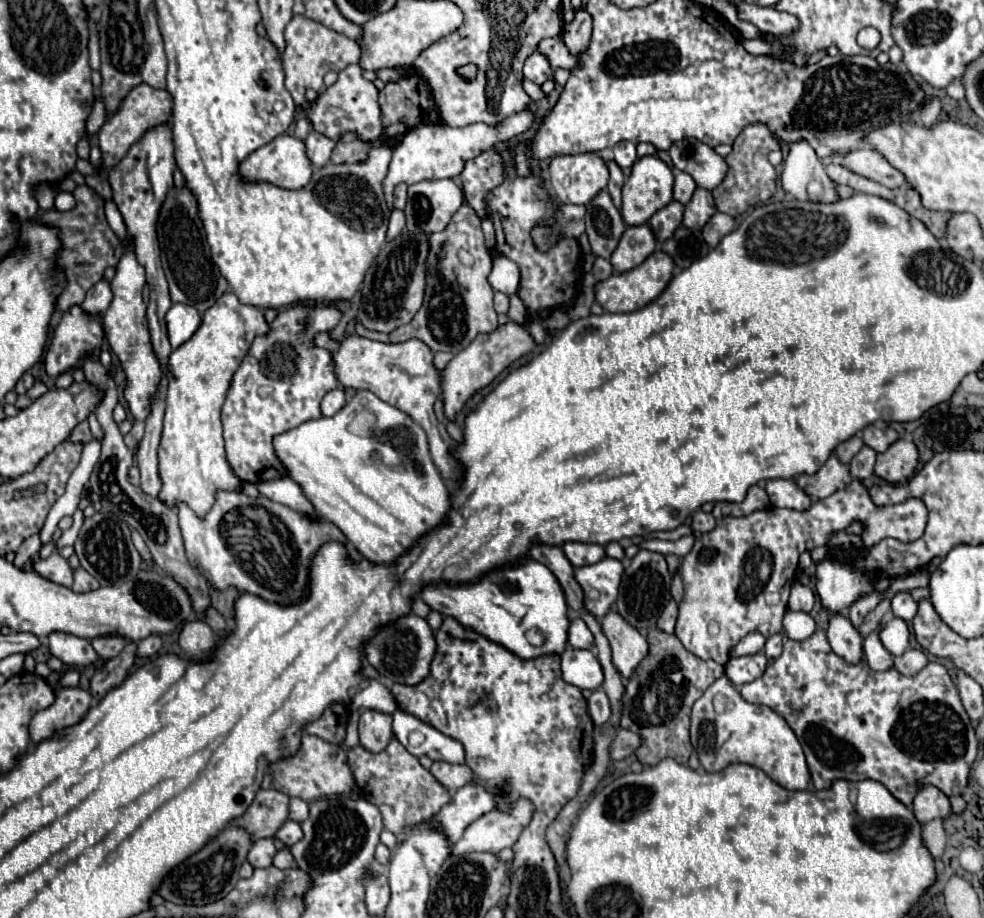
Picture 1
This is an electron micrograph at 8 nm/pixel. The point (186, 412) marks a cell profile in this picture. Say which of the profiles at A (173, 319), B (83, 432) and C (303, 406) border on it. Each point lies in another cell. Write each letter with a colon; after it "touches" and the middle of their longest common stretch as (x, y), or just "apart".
A: touches (191, 335)
B: apart
C: touches (224, 402)

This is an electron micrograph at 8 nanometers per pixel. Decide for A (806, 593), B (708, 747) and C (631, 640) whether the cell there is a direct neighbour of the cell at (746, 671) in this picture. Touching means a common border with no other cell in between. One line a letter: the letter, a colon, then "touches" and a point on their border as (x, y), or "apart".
A: apart
B: touches (731, 681)
C: apart

